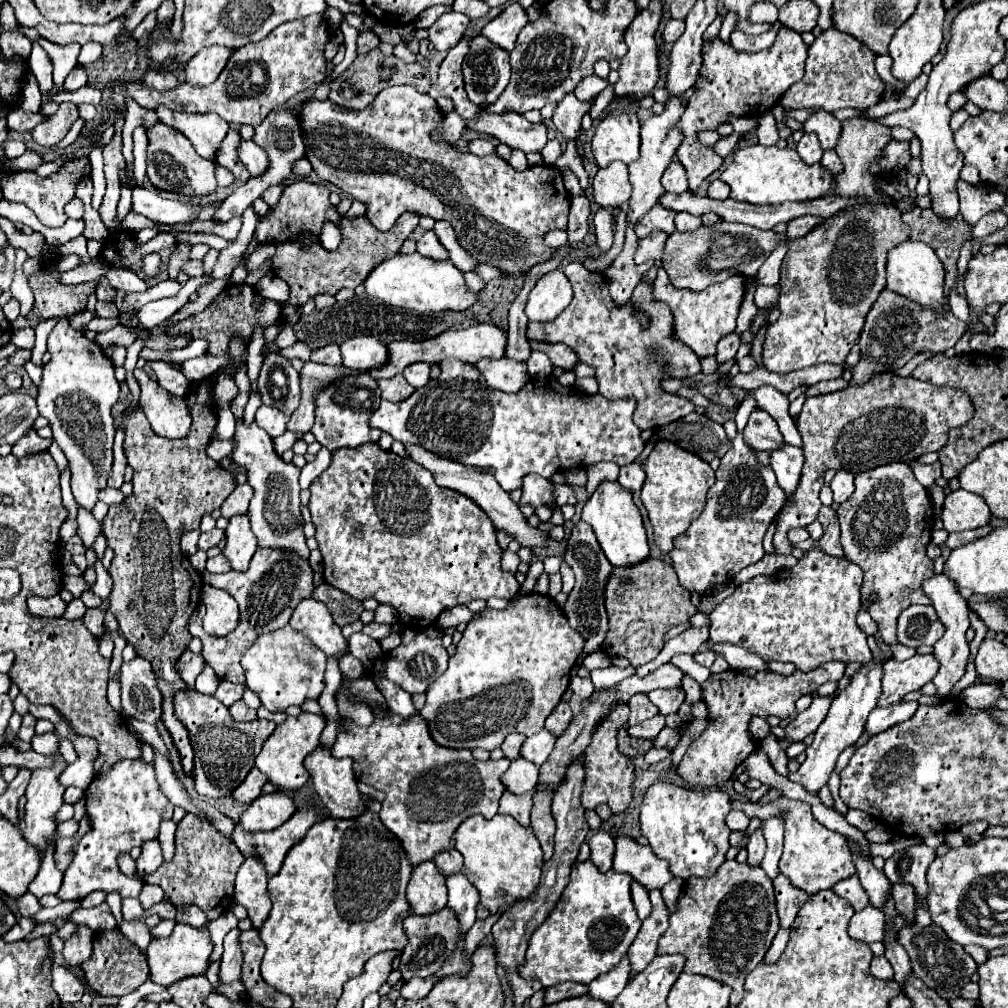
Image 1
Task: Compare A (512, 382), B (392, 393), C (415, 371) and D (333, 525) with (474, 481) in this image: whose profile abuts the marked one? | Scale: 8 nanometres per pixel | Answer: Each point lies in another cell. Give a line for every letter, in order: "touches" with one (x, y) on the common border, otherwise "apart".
A: apart
B: apart
C: apart
D: touches (454, 490)

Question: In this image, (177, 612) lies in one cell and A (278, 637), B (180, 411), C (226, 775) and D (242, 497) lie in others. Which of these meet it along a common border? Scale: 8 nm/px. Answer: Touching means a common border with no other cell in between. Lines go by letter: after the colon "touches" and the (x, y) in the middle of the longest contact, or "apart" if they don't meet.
A: apart
B: touches (163, 436)
C: touches (184, 725)
D: touches (227, 496)

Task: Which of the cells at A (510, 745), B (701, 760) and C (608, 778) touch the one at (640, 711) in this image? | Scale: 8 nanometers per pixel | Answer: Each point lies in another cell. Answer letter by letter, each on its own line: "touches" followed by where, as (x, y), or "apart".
A: apart
B: apart
C: touches (629, 713)

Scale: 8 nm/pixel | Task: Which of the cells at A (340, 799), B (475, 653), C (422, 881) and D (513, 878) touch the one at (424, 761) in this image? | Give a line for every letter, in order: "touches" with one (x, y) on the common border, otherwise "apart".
A: touches (343, 757)
B: touches (433, 739)
C: touches (422, 863)
D: touches (469, 817)

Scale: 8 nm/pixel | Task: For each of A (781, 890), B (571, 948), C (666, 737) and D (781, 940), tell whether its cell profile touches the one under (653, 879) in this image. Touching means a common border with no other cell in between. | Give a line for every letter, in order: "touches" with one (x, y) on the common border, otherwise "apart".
A: apart
B: touches (623, 872)
C: apart
D: apart

